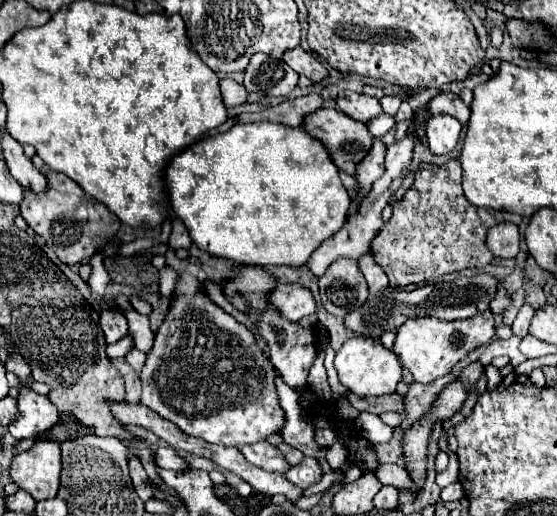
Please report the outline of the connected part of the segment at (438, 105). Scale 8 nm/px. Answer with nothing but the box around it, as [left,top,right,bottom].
[431,92,471,124]

